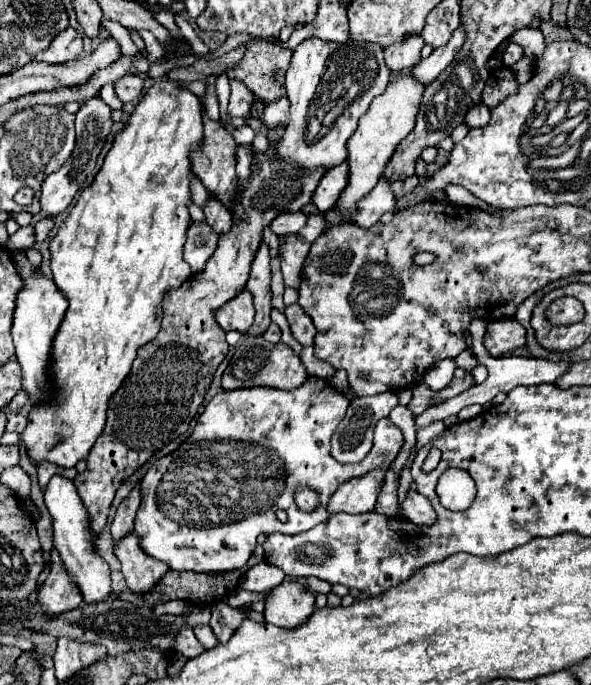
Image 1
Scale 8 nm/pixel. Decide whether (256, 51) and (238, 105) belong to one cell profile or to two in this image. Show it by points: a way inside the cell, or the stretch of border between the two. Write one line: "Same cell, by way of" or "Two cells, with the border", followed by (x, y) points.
Two cells, with the border (231, 81), (233, 78), (241, 79), (256, 97)

